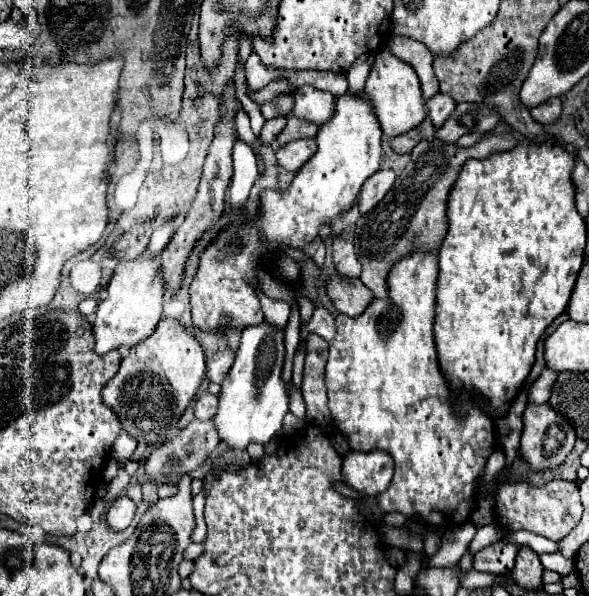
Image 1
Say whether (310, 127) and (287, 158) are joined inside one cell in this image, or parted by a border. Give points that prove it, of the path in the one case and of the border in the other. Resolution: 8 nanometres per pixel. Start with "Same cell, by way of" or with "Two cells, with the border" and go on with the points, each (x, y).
Two cells, with the border (276, 148), (284, 146), (284, 144), (288, 144), (288, 142), (292, 142), (292, 140), (299, 140), (302, 138), (315, 138)

